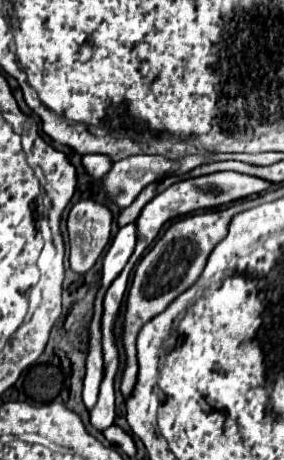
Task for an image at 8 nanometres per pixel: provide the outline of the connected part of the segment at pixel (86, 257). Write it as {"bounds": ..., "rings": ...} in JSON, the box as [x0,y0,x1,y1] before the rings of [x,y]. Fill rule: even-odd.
{"bounds":[70,199,112,273],"rings":[[[94,199],[78,201],[70,209],[70,269],[74,273],[88,273],[94,267],[110,243],[112,221],[112,211]]]}

